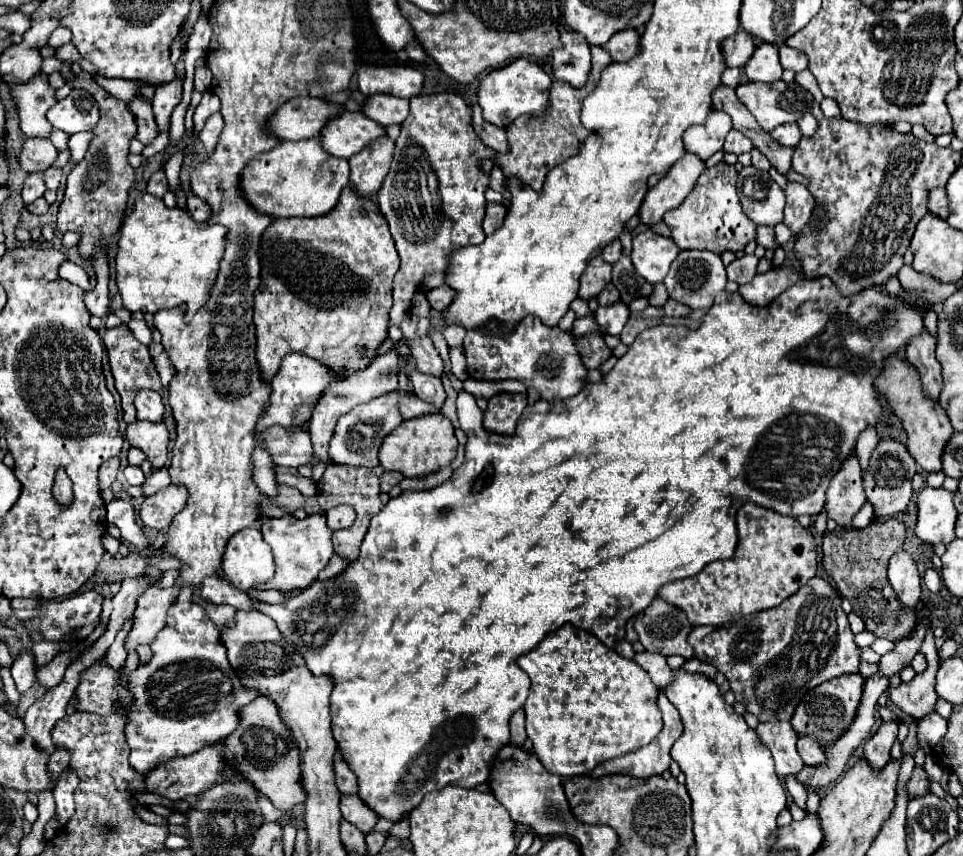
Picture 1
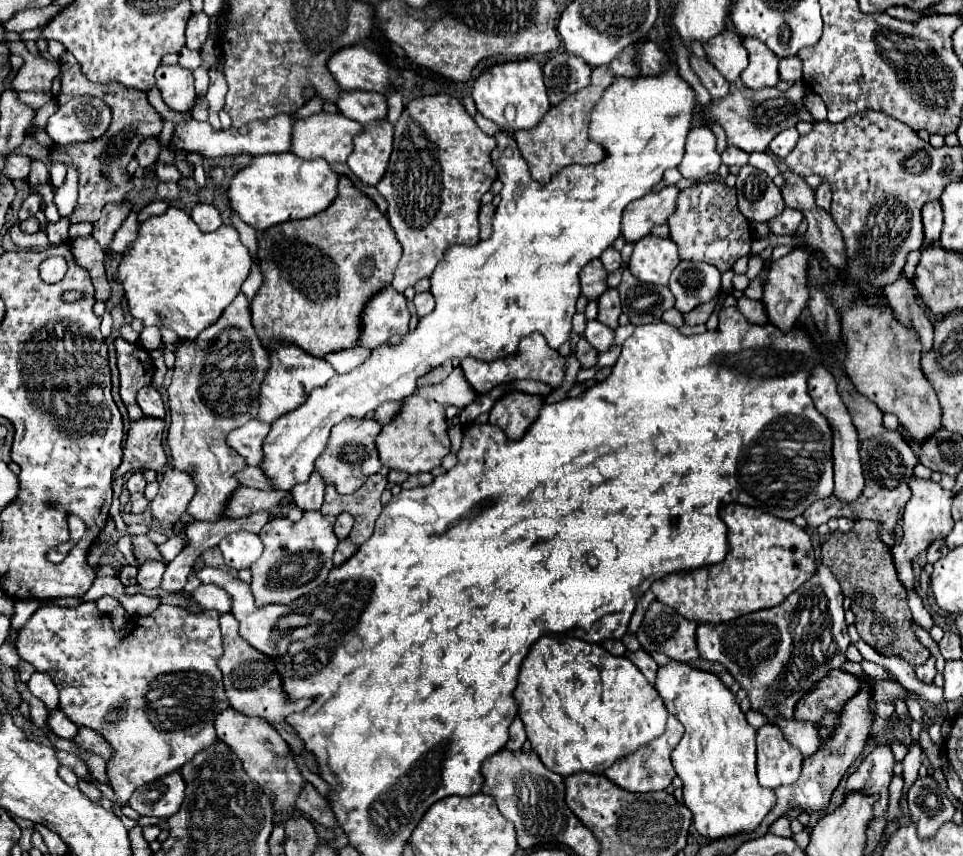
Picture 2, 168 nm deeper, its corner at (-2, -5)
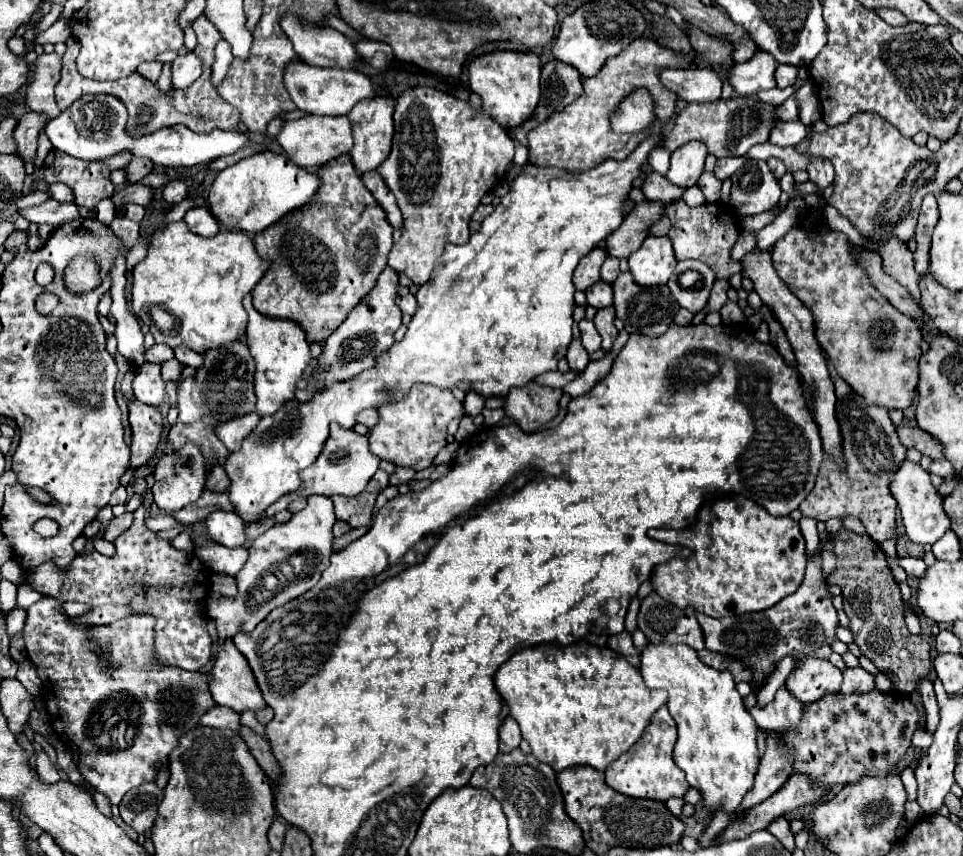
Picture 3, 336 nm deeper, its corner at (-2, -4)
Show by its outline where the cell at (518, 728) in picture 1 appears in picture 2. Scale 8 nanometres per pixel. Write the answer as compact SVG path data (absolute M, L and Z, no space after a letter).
M516 717L516 719L512 721L512 725L510 725L510 739L508 739L508 743L506 743L506 749L522 749L524 741L526 741L524 725L522 725L522 721Z

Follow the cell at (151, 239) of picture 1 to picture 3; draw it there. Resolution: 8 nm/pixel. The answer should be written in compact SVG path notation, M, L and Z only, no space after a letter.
M172 222L162 232L156 232L150 240L148 256L134 268L134 284L132 284L132 310L134 314L146 324L146 306L162 306L166 312L170 312L178 320L178 332L176 334L164 334L150 322L152 334L156 336L156 342L164 342L170 348L186 346L198 354L208 352L208 348L226 348L228 344L240 340L246 334L246 310L242 306L242 300L246 294L252 292L252 288L258 284L258 280L268 270L270 262L260 258L254 242L244 232L220 232L216 238L202 238L196 236L184 226L184 222Z

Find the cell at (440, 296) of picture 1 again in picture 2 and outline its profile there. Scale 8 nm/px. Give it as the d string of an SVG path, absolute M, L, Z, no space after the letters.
M416 293L414 297L414 305L416 305L416 311L420 317L428 315L434 307L436 307L436 301L432 297L432 293Z

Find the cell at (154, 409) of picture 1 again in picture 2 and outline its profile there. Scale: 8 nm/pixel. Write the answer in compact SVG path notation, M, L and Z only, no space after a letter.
M154 385L142 387L142 391L138 393L138 405L144 411L146 417L156 417L156 419L164 419L166 415L166 407L162 401L162 395L158 393L158 389Z

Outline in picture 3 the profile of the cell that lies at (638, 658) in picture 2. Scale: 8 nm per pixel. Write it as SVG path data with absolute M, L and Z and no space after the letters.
M620 632L616 636L610 636L608 638L608 646L612 650L616 650L618 654L622 654L632 666L640 666L640 658L638 658L638 650L634 648L632 644L632 638L630 638L630 632Z

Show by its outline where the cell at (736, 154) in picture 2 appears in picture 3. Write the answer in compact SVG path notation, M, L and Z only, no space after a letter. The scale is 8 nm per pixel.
M720 158L720 160L716 162L714 176L718 176L718 180L726 180L726 178L730 178L744 162L746 162L746 158Z

